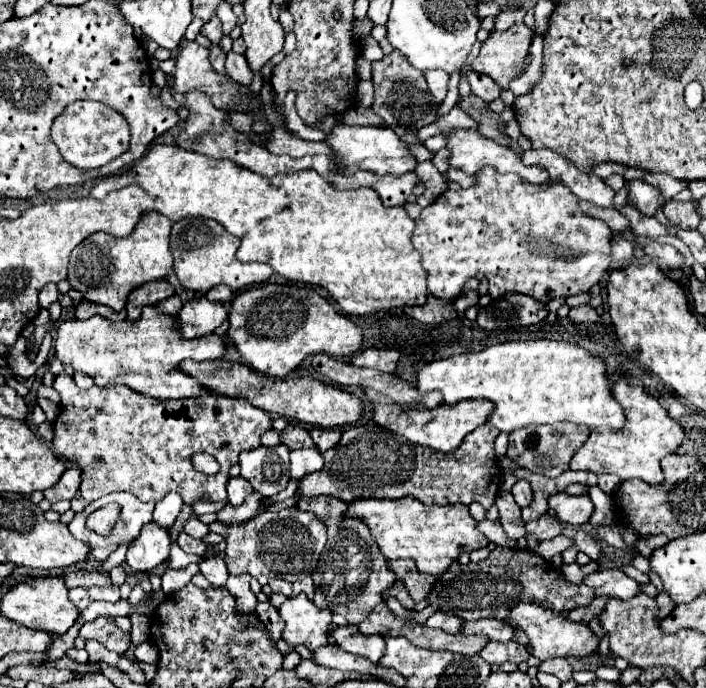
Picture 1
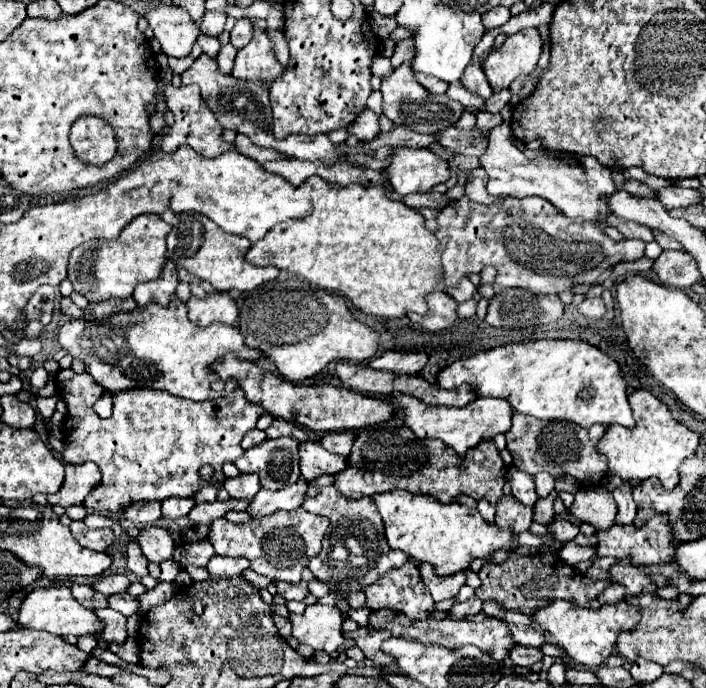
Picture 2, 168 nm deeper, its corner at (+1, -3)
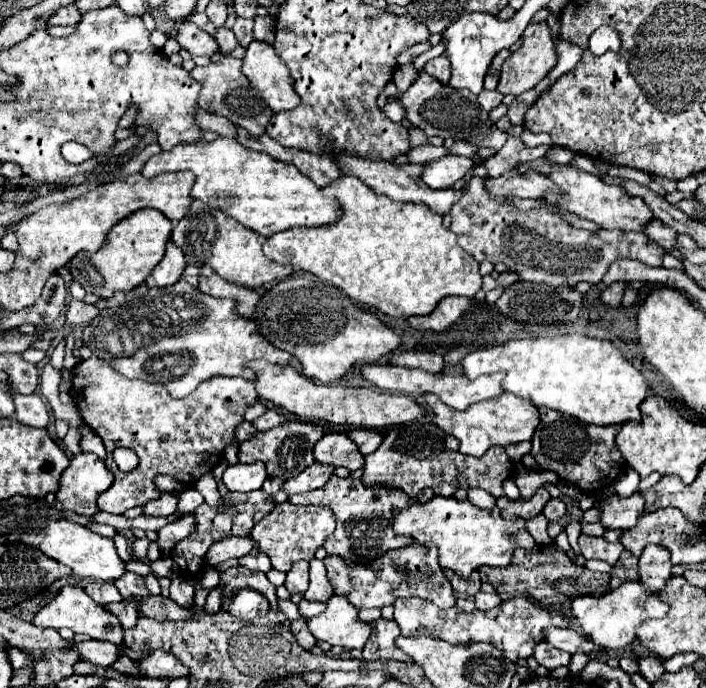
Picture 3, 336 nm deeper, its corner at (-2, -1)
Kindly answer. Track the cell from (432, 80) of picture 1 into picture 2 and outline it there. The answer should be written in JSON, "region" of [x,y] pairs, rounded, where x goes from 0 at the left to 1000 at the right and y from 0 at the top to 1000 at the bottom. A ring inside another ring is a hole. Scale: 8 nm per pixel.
{"region":[[[589,108],[589,113],[592,113],[592,119],[595,119],[606,134],[612,134],[612,137],[629,137],[629,134],[632,134],[632,128],[635,128],[635,122],[629,122],[626,116],[618,116],[615,110]]]}

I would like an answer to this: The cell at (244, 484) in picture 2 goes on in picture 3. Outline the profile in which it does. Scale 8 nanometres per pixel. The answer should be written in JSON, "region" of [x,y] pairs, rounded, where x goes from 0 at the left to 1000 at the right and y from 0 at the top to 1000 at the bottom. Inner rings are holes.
{"region":[[[370,672],[333,674],[333,677],[324,677],[316,686],[316,703],[327,715],[358,715],[358,712],[367,712],[370,703],[375,701],[375,695],[378,695],[378,689],[375,689]]]}

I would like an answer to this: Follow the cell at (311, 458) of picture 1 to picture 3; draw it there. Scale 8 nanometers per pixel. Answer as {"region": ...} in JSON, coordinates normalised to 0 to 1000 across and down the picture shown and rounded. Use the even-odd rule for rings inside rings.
{"region":[[[472,628],[460,631],[446,645],[446,672],[463,674],[472,680],[492,680],[492,683],[508,683],[514,677],[514,663],[508,660],[506,645],[500,645],[489,628]]]}

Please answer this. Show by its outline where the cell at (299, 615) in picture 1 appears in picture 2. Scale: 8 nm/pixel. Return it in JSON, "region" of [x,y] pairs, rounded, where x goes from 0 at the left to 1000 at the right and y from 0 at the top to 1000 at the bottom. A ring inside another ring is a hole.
{"region":[[[433,881],[433,890],[414,892],[411,904],[416,910],[414,922],[445,945],[462,945],[467,951],[476,948],[479,939],[490,936],[490,927],[484,924],[487,898],[470,881]]]}

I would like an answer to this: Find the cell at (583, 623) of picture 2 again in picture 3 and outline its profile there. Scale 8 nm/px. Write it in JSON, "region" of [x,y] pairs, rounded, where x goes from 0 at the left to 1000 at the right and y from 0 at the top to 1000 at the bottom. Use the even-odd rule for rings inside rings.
{"region":[[[888,846],[888,849],[880,849],[874,858],[868,860],[860,860],[854,863],[851,869],[846,866],[826,866],[826,869],[814,869],[809,875],[809,884],[806,884],[806,898],[820,907],[820,913],[826,916],[826,922],[848,942],[854,945],[880,945],[885,939],[891,939],[897,930],[899,930],[899,913],[905,910],[911,903],[924,898],[939,898],[945,892],[945,878],[939,878],[928,863],[922,863],[919,858],[911,858],[908,846]]]}

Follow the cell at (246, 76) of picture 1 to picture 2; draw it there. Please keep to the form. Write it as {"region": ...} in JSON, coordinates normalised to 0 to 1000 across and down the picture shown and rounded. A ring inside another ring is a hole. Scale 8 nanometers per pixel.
{"region":[[[320,64],[320,67],[312,70],[312,76],[309,76],[309,81],[306,81],[306,90],[309,90],[309,96],[312,96],[312,102],[314,102],[317,108],[326,108],[326,105],[329,105],[329,93],[331,93],[334,76],[337,76],[337,73],[334,73],[329,64]]]}

